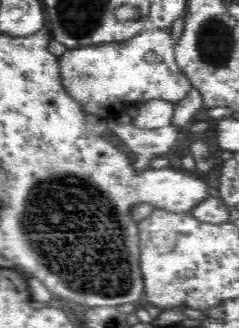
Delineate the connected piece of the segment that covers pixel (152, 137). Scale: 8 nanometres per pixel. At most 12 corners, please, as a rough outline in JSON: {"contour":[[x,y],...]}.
{"contour":[[172,124],[152,131],[134,129],[122,139],[136,155],[136,172],[174,147],[182,128]]}

